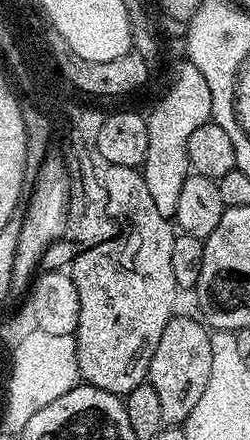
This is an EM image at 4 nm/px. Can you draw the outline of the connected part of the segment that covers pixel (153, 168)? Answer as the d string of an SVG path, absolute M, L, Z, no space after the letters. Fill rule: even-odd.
M192 63L184 66L174 76L170 89L158 100L158 105L146 116L148 126L148 154L140 169L144 182L148 182L148 194L161 216L173 218L180 202L180 186L184 186L190 172L188 162L188 138L200 126L212 120L212 90L200 70Z

